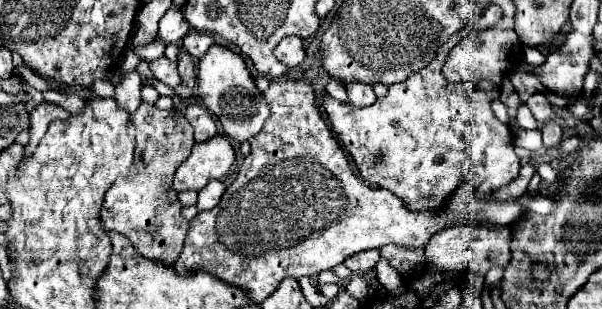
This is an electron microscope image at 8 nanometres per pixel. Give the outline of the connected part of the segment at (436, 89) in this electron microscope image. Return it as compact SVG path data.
M468 24L462 28L440 48L434 62L406 78L406 82L392 84L388 94L368 108L340 104L324 94L324 108L332 130L358 166L360 178L372 182L372 186L390 190L408 210L438 210L462 180L470 180L476 198L486 200L496 188L510 184L520 172L512 134L504 122L496 120L490 108L490 102L500 92L478 90L468 98L468 84L452 84L442 76L442 64L452 46L482 28L488 28L488 24Z

